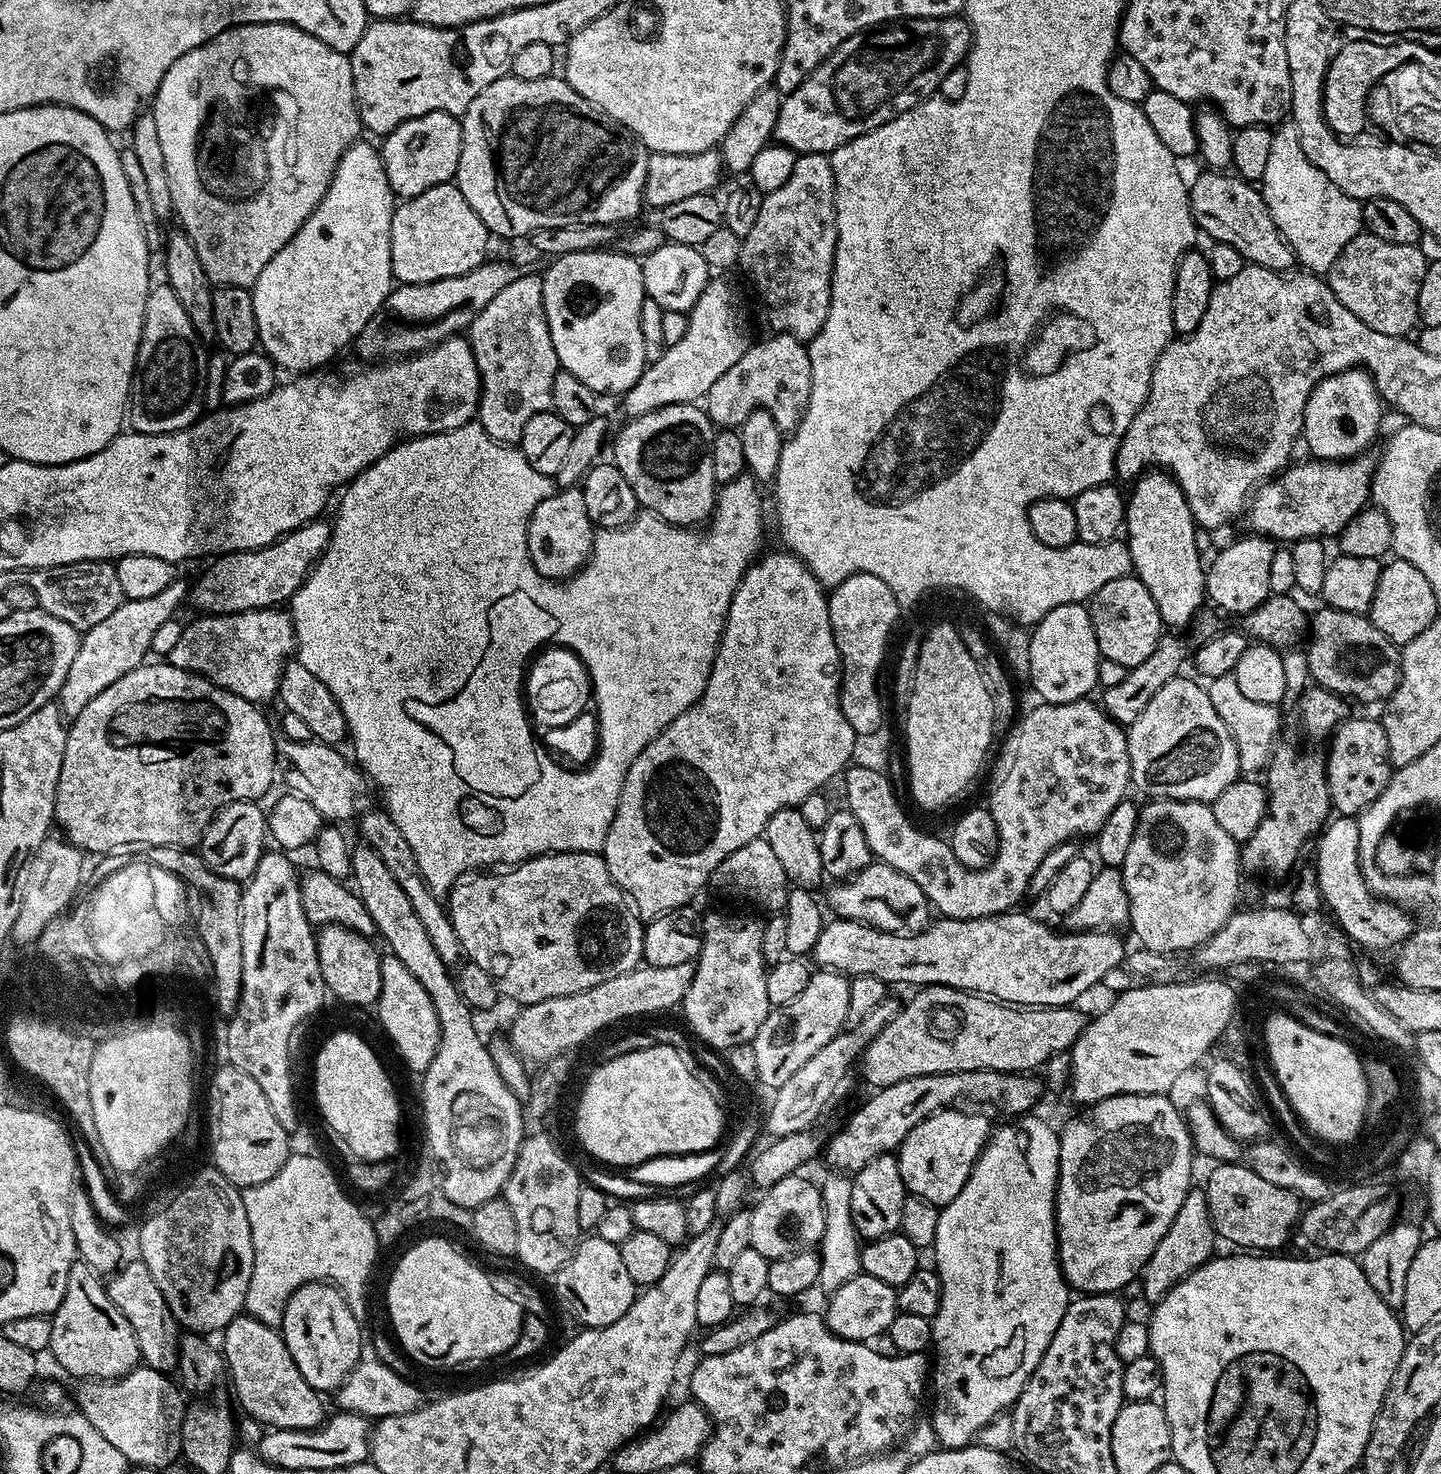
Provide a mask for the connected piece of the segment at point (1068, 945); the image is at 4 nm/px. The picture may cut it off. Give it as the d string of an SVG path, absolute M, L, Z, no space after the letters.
M1021 910L1011 912L999 912L996 916L983 916L982 918L970 918L969 920L950 920L947 918L936 918L929 923L922 932L914 932L907 936L894 934L893 932L883 932L877 928L871 928L868 924L859 924L857 920L842 920L832 918L825 923L822 934L818 934L818 940L812 947L811 959L816 959L821 969L842 972L849 977L870 974L874 978L882 978L885 984L895 986L895 984L916 984L912 986L927 986L930 984L946 984L950 988L961 988L963 992L974 992L981 996L991 996L993 1000L1003 1000L1006 1004L1043 1004L1046 1008L1063 1008L1077 1003L1083 992L1088 992L1092 987L1099 985L1104 979L1106 970L1119 968L1126 960L1126 947L1119 940L1117 933L1112 930L1099 931L1071 931L1051 932L1040 920L1035 920L1032 916L1027 916Z

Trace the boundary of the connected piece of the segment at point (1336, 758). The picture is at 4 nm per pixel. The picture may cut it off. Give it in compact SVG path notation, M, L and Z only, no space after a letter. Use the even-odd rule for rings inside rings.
M1349 718L1332 733L1328 746L1328 793L1333 809L1342 816L1359 817L1361 812L1365 812L1380 797L1382 790L1386 790L1389 780L1392 779L1394 769L1388 761L1386 730L1376 718Z

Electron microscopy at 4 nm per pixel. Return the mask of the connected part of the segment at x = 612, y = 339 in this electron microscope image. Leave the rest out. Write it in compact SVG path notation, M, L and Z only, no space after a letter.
M595 250L558 256L549 263L552 265L542 272L546 322L550 326L550 338L560 359L560 367L574 374L575 378L597 394L629 392L646 367L640 325L642 302L646 299L641 261L619 250L610 251L612 250Z

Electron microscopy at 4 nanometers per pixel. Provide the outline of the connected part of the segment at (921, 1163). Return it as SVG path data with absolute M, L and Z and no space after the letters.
M956 1106L945 1108L943 1112L936 1112L918 1122L918 1126L906 1134L895 1157L898 1170L902 1170L902 1182L907 1195L917 1196L937 1206L949 1204L958 1198L981 1150L990 1139L990 1123L976 1112L979 1111L961 1110Z

